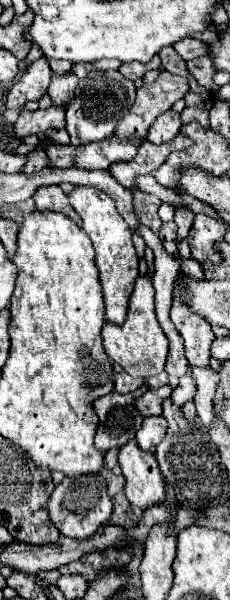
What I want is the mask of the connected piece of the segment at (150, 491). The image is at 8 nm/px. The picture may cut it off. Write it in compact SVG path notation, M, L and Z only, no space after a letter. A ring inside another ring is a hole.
M127 442L119 450L119 466L125 476L127 500L133 506L147 508L163 500L165 484L153 454L143 452L137 442Z

